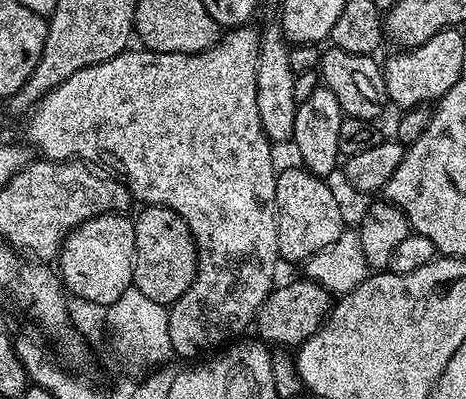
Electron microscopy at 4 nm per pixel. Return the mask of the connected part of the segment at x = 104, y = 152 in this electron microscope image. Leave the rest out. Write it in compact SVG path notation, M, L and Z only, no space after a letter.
M246 24L244 26L238 26L236 28L230 29L228 33L222 37L220 42L216 42L212 48L209 50L204 50L198 54L157 54L154 50L146 50L144 48L130 48L125 50L119 56L115 56L111 60L106 62L100 62L94 66L88 66L83 68L79 72L72 74L67 80L63 80L63 84L59 84L55 87L50 94L43 96L41 101L33 107L31 113L28 115L27 121L29 123L25 126L25 138L38 150L40 157L42 159L48 160L50 162L67 162L70 160L84 160L89 164L97 164L100 158L113 158L113 162L122 170L125 175L123 175L124 181L127 183L130 195L134 199L137 198L141 201L141 204L148 204L151 206L170 206L170 208L175 211L175 213L181 216L181 219L185 221L189 226L189 231L193 234L193 239L197 242L197 275L195 280L191 284L191 288L187 288L187 292L179 301L173 303L169 307L169 331L171 332L171 344L173 345L173 354L179 356L182 354L185 358L196 359L198 356L196 354L201 354L204 350L209 350L212 346L220 347L222 344L228 343L230 340L236 339L245 329L250 329L251 323L256 319L257 310L263 304L263 300L268 296L269 291L274 289L275 281L273 282L273 277L277 274L277 262L279 263L279 255L277 252L277 176L278 171L273 170L273 150L274 147L271 145L269 137L263 132L263 128L259 124L259 108L255 104L255 72L257 71L257 57L259 56L259 44L261 43L261 35L252 25Z

